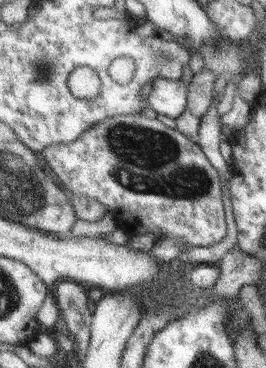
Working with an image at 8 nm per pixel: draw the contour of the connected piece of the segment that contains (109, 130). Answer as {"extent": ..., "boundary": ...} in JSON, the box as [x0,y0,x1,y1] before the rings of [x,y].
{"extent":[38,114,226,246],"boundary":[[[142,114],[112,116],[86,130],[74,142],[46,146],[38,156],[64,188],[72,194],[98,200],[106,212],[112,212],[116,228],[132,234],[152,232],[158,238],[174,238],[188,246],[212,246],[226,238],[218,170],[208,162],[194,140],[174,128],[166,128],[158,120]]]}

